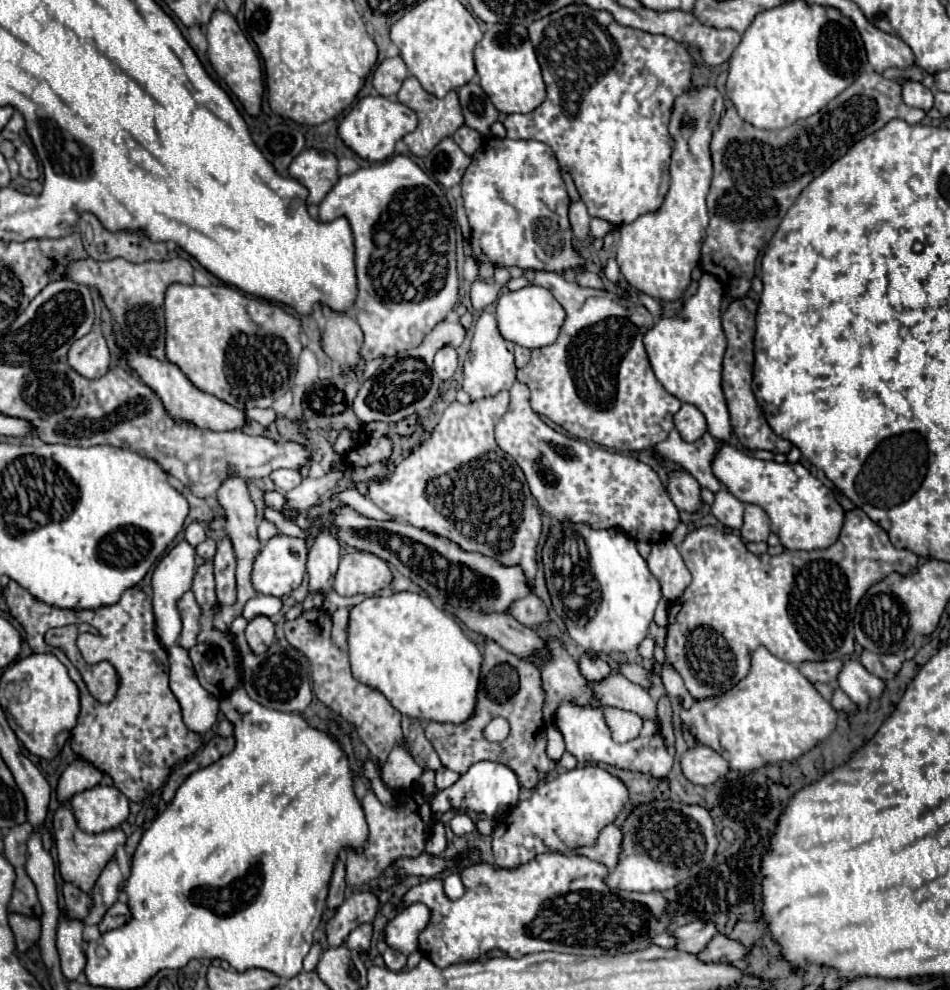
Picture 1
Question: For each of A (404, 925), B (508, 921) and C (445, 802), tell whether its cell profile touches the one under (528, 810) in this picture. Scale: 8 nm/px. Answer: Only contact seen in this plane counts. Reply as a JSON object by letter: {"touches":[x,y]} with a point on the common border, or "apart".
{"A":"apart","B":{"touches":[534,857]},"C":{"touches":[508,813]}}

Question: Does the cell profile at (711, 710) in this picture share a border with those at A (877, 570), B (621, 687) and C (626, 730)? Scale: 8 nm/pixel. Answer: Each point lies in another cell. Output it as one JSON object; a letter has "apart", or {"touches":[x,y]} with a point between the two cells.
{"A":{"touches":[748,670]},"B":"apart","C":"apart"}

